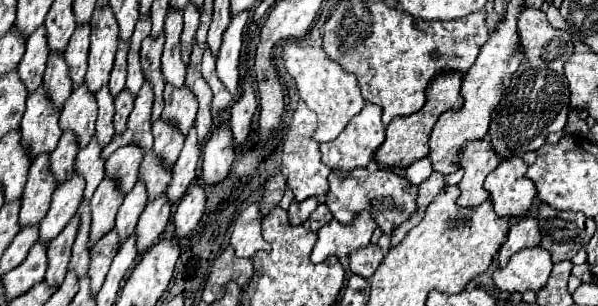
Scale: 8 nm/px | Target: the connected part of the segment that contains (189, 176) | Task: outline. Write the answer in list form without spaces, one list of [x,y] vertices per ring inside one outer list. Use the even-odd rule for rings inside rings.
[[[193,127],[189,131],[189,135],[185,137],[185,147],[183,147],[177,163],[171,169],[171,183],[169,183],[169,187],[165,191],[165,195],[167,195],[167,199],[169,199],[171,205],[177,203],[185,195],[187,187],[195,179],[197,161],[201,157],[201,151],[199,149],[201,147],[199,147],[199,141],[195,139],[195,127]]]

